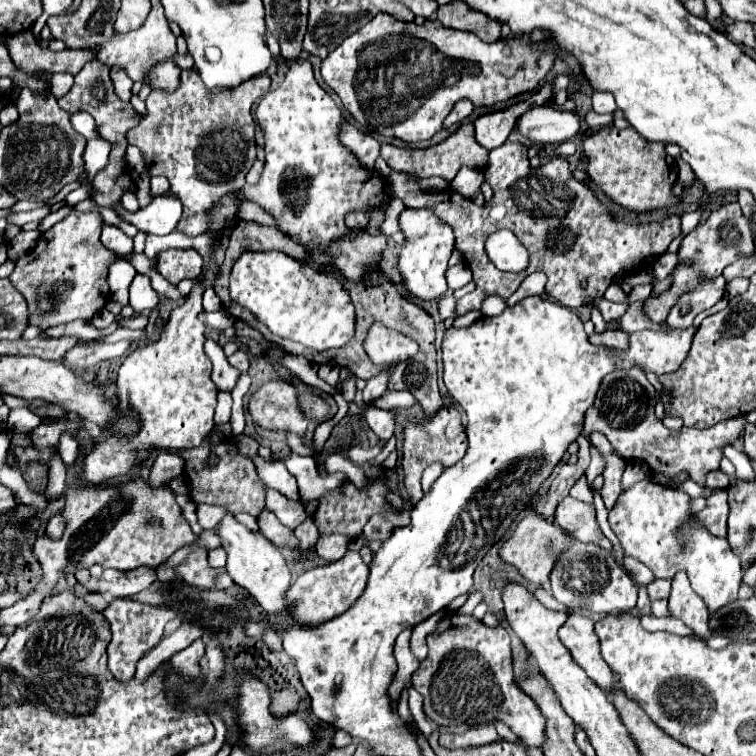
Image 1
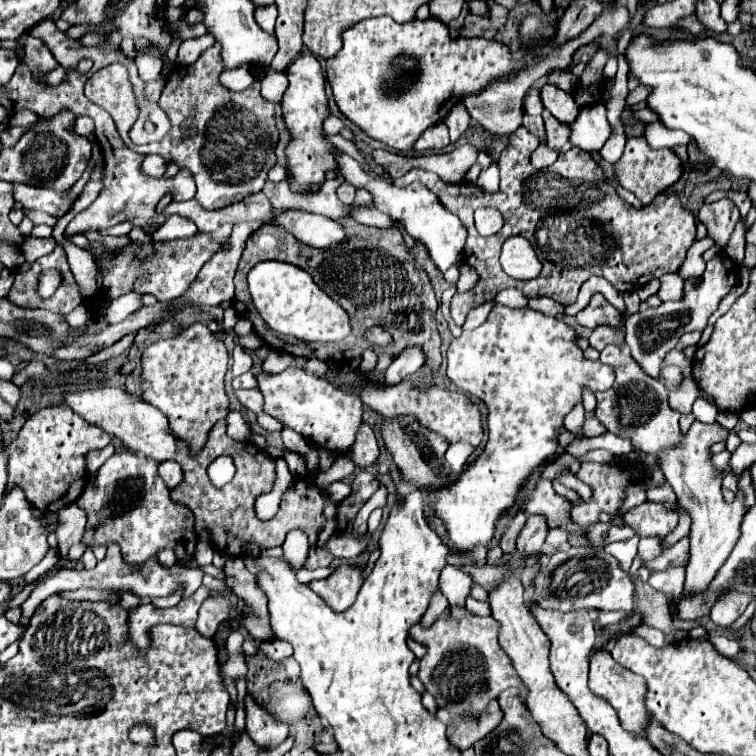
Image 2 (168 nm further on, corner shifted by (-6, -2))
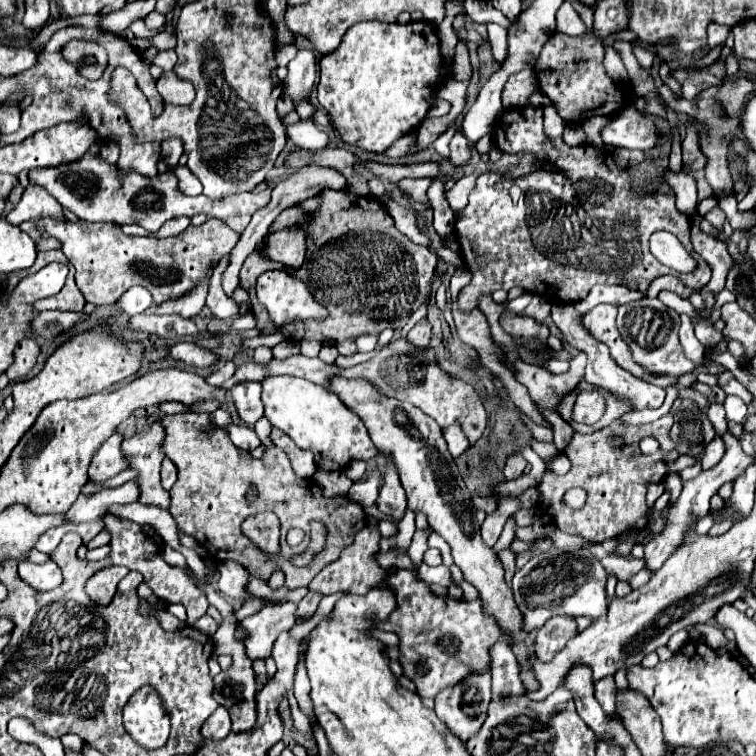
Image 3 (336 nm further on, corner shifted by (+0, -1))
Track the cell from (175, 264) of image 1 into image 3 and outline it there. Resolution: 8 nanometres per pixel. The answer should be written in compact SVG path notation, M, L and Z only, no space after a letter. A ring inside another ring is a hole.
M39 219L39 221L29 221L21 225L23 231L27 231L35 243L39 243L43 239L43 235L47 237L55 237L57 241L61 241L61 249L65 253L65 257L69 259L69 263L75 267L75 281L77 287L81 289L83 297L89 303L97 303L97 305L105 305L105 303L113 303L115 299L121 297L123 291L127 291L133 285L141 285L145 287L151 297L153 303L163 303L169 299L177 299L181 295L185 295L187 291L191 291L195 285L209 281L213 275L213 269L219 265L219 261L231 253L231 249L235 247L239 233L229 229L229 225L225 225L225 221L221 219L207 219L203 225L195 227L189 225L183 233L175 235L175 237L167 237L167 239L155 239L155 237L131 237L125 235L117 225L113 223L63 223L63 221L55 221L55 219Z

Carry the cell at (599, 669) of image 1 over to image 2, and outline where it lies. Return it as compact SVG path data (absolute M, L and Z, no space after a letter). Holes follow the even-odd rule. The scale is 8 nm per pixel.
M595 650L591 654L591 666L589 666L589 688L593 694L607 700L617 710L625 730L629 730L631 734L643 736L643 738L647 736L645 730L647 730L647 724L651 722L651 714L647 712L647 706L645 706L647 682L643 676L635 676L635 674L623 670L623 666L619 666L613 660L609 650Z

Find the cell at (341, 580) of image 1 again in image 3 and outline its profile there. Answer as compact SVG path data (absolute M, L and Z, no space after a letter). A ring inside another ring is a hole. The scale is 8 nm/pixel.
M309 589L309 593L307 593L307 595L301 599L301 603L299 603L299 613L301 613L301 617L311 617L313 611L317 611L317 605L319 605L321 599L323 599L321 593Z

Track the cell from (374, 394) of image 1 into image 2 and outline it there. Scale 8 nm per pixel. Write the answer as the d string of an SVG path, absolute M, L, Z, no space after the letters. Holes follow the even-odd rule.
M409 346L405 348L393 362L391 366L385 370L385 378L383 382L387 386L393 386L401 380L405 380L407 376L419 372L419 368L425 364L425 354L421 350L421 346Z

